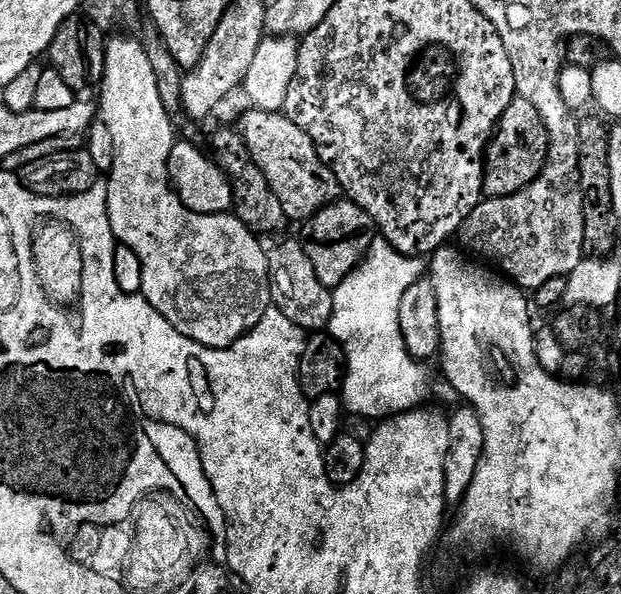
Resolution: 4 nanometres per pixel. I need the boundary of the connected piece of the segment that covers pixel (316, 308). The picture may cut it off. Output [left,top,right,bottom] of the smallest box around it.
[259,237,333,333]

